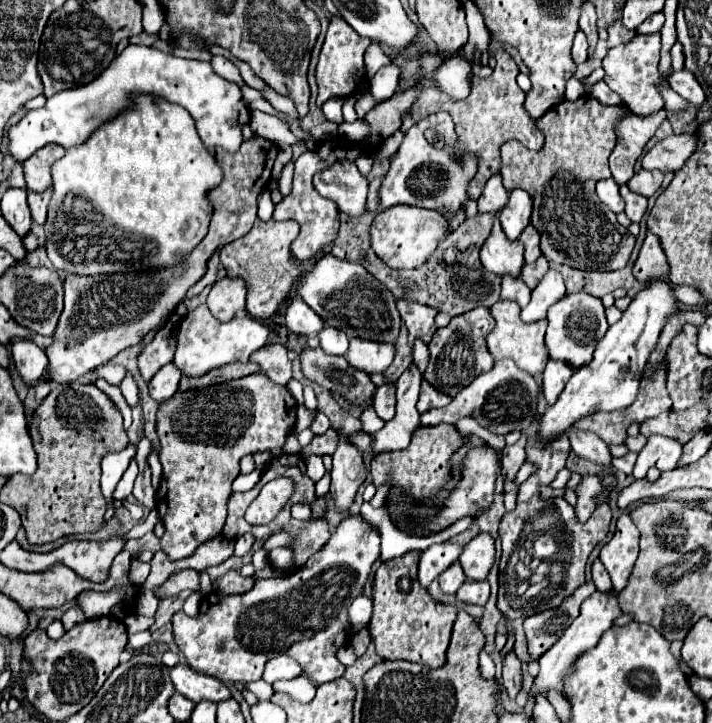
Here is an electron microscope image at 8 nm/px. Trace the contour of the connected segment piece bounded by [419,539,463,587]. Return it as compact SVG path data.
M453 539L435 543L429 549L425 549L421 553L421 561L419 561L419 583L423 587L429 587L429 583L433 579L437 579L451 563L455 563L459 559L461 551L463 551L463 545L455 543Z

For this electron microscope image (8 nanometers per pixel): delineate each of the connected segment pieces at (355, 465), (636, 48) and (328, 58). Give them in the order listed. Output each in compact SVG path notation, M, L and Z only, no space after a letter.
M339 431L339 447L333 453L331 489L329 489L339 511L349 511L349 507L355 501L357 489L365 481L365 477L367 477L367 469L363 465L361 453Z
M651 33L651 35L635 35L631 41L609 49L603 59L605 69L603 81L609 85L609 89L613 89L621 97L625 105L629 105L629 109L635 115L653 115L659 109L663 109L663 97L659 89L669 89L669 75L661 79L659 55L661 55L661 35Z
M341 17L331 19L327 37L325 37L325 43L319 55L319 63L317 63L317 85L319 85L317 105L319 107L331 97L349 97L355 93L355 89L359 87L357 83L361 83L361 79L365 77L363 55L369 45L371 41L357 35L357 31L353 31L353 27L349 27Z

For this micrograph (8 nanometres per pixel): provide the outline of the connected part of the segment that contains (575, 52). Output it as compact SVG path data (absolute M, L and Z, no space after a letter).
M579 29L577 35L575 35L575 41L573 41L573 49L571 49L571 55L573 55L573 61L579 65L587 59L587 37L585 33Z

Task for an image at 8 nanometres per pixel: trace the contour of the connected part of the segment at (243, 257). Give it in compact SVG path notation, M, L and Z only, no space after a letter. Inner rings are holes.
M295 219L287 221L261 221L253 225L253 229L243 235L241 239L235 239L233 243L227 243L221 249L221 265L227 269L229 277L241 277L247 283L247 313L255 319L269 319L277 307L287 299L293 283L297 283L301 275L303 263L297 263L293 259L293 239L299 235L299 223Z

